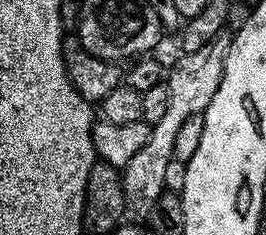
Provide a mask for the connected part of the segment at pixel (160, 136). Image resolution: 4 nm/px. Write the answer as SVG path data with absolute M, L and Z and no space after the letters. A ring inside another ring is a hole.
M225 28L217 36L213 36L213 40L205 44L205 48L197 48L197 52L188 54L180 53L175 67L172 70L170 67L165 78L165 84L169 88L169 109L165 111L163 119L157 120L151 126L151 135L141 148L141 152L137 152L137 156L133 156L133 160L129 160L129 164L121 170L128 215L136 214L139 217L136 219L146 219L160 195L165 192L163 187L165 168L171 159L175 158L177 132L181 132L181 124L185 124L189 116L202 114L213 100L213 96L217 96L217 88L223 79L225 60L231 47L232 37L232 31Z

